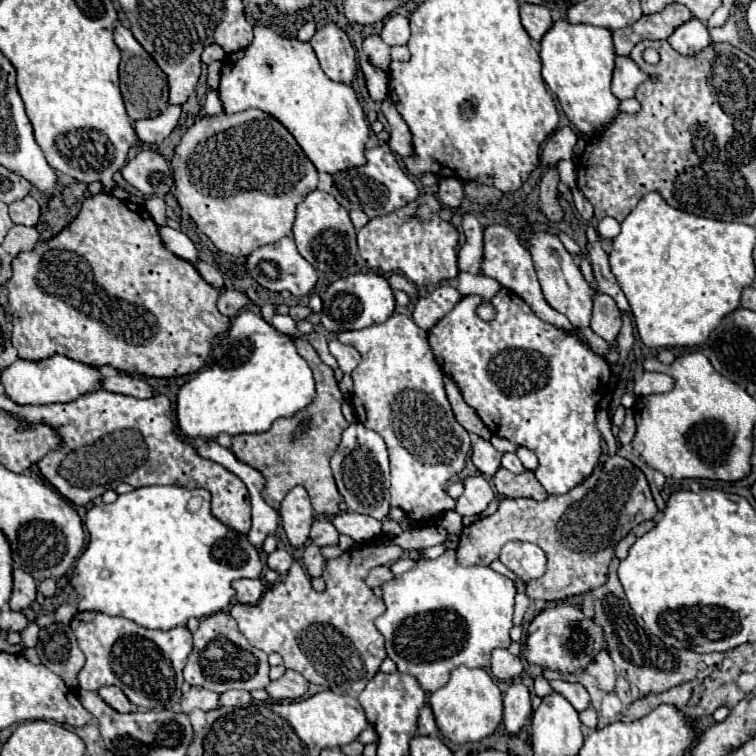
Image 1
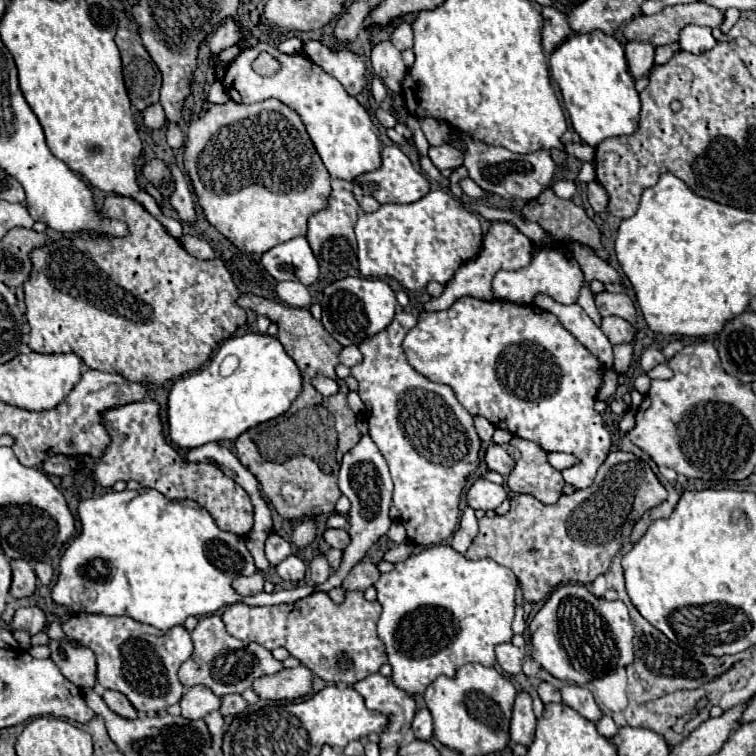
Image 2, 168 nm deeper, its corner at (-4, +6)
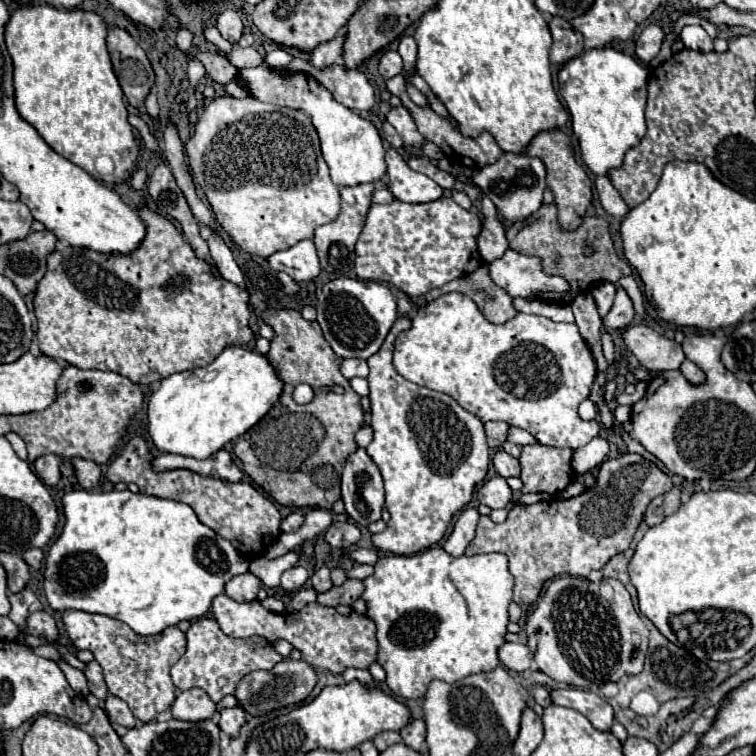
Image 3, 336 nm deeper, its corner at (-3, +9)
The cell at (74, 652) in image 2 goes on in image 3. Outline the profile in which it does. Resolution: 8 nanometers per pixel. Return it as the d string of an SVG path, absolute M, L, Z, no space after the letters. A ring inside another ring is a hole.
M92 661L92 663L88 663L84 675L86 675L86 679L88 679L90 693L92 693L100 703L104 703L104 699L108 697L108 687L106 687L106 681L104 681L104 675L102 675L102 667L100 667L96 661Z

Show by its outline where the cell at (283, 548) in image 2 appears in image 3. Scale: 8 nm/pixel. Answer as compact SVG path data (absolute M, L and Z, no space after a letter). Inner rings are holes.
M290 551L282 557L276 557L276 559L260 557L260 559L250 561L250 573L256 575L264 583L264 587L276 589L280 585L280 575L284 571L292 569L298 563L298 559L300 559L300 555L296 551Z

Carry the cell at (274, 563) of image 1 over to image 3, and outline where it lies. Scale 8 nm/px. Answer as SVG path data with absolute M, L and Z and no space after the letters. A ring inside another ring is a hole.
M296 565L294 569L288 569L286 573L282 573L282 589L286 593L296 593L300 591L308 581L308 571L302 565Z

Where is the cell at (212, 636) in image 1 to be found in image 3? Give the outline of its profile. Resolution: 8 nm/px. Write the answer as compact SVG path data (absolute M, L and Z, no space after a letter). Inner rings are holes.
M202 617L192 623L188 629L188 647L180 661L172 667L170 677L172 683L184 691L192 687L200 687L208 693L208 697L218 703L226 695L232 695L238 681L252 671L258 669L272 669L282 657L274 651L272 643L264 637L248 637L248 639L232 639L222 633L218 623L212 617Z

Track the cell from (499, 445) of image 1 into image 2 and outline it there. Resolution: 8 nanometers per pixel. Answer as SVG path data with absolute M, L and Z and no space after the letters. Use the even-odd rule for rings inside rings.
M513 436L509 442L521 451L515 468L507 476L507 486L515 494L531 494L545 504L555 504L563 492L561 472L551 468L545 460L545 450L535 442Z

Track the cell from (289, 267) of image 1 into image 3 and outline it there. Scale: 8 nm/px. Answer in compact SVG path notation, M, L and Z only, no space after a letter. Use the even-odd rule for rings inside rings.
M304 239L286 251L274 253L268 263L274 271L284 271L294 281L310 281L320 275L320 261L310 239Z

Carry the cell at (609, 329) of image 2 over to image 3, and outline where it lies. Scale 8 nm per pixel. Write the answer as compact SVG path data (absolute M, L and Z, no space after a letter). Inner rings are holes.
M630 325L624 331L624 343L628 351L648 371L680 369L684 357L682 345L674 339L666 339L646 325Z

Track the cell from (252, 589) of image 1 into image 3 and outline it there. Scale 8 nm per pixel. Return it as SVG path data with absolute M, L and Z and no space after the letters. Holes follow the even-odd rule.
M242 573L232 577L224 589L226 589L226 595L238 603L254 601L260 589L260 581L252 573Z

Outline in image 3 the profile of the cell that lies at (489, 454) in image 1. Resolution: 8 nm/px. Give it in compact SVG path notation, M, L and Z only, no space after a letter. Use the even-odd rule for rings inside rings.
M498 449L498 451L496 451L492 463L494 463L496 473L500 473L500 475L506 477L506 479L520 475L520 463L518 463L518 459L512 457L512 455L508 455L504 449Z

